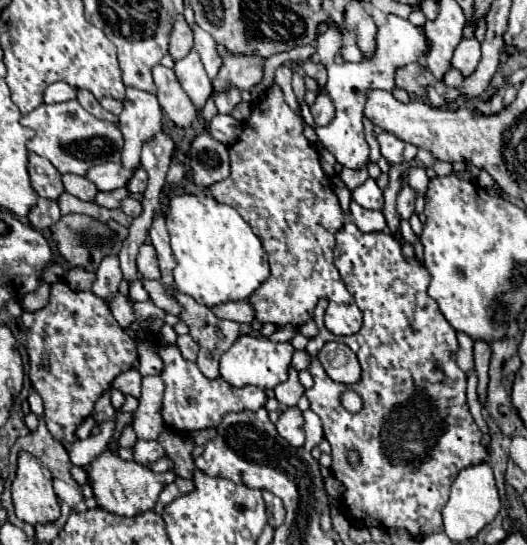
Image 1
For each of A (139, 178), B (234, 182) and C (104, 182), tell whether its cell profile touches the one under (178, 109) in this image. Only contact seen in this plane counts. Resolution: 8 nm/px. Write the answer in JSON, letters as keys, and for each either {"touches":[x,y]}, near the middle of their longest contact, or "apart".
{"A":"apart","B":"apart","C":"apart"}

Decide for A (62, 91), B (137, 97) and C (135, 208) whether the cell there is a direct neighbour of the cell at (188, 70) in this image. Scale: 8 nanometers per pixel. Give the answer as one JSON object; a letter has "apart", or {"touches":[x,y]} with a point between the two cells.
{"A":"apart","B":"apart","C":"apart"}

